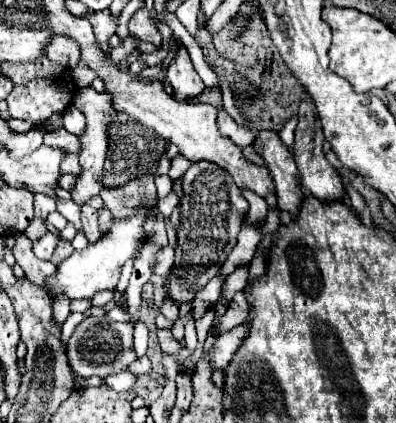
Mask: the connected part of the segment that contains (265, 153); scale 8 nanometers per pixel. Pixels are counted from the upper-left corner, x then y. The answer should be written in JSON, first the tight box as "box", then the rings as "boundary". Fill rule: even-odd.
{"box":[252,129,304,215],"boundary":[[[264,129],[258,131],[252,147],[268,163],[268,169],[274,179],[276,195],[278,195],[278,207],[282,211],[288,211],[290,215],[298,215],[304,193],[298,187],[298,169],[292,153],[280,141],[278,133],[264,131]]]}

